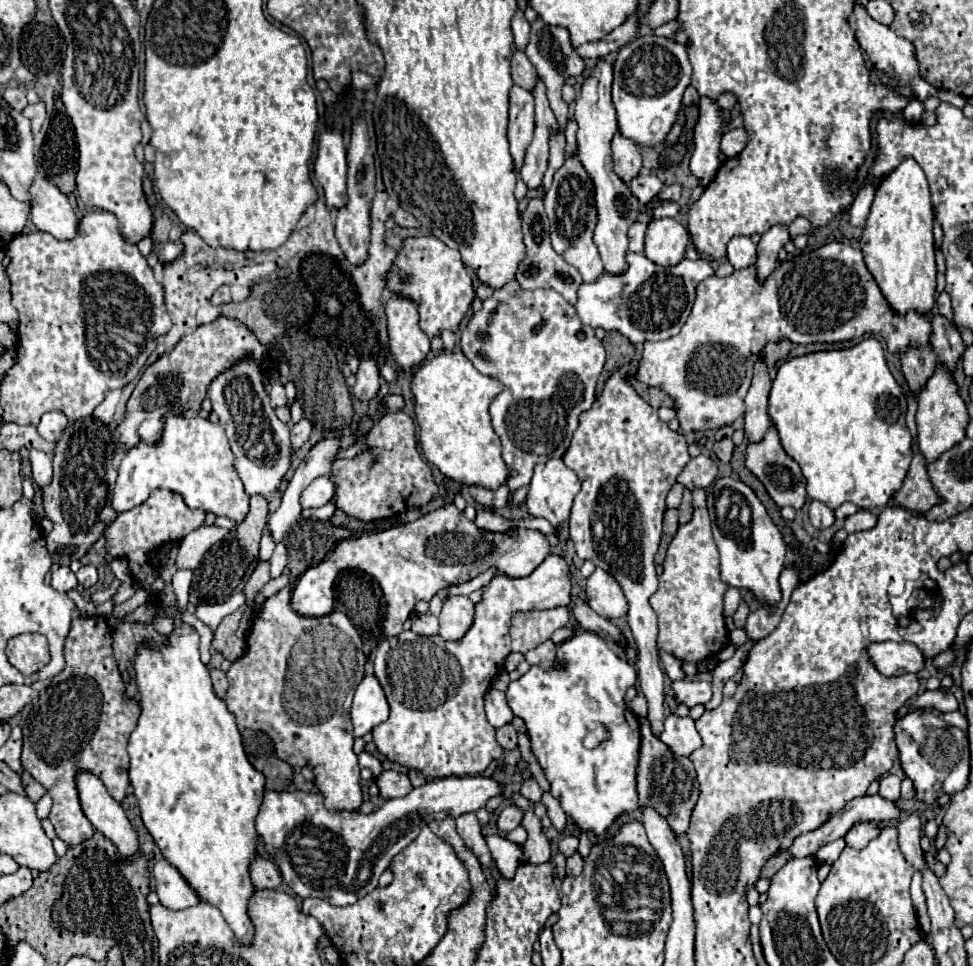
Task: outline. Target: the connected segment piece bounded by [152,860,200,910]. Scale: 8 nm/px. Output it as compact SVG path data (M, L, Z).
M166 860L156 862L152 874L156 878L156 892L160 896L162 906L170 910L182 910L196 906L200 902L196 892L186 884L186 880L170 862Z

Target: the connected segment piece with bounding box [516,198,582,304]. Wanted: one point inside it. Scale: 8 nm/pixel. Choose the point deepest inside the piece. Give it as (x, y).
(542, 268)

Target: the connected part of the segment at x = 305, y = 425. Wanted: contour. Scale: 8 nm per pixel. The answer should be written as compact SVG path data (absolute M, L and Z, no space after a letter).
M302 418L298 424L294 424L294 428L290 430L290 438L292 438L292 452L296 452L310 436L310 430L312 430L312 424L310 420Z

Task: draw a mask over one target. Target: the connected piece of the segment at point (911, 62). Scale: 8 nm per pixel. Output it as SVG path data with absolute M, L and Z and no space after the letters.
M856 6L856 10L854 10L850 22L852 22L852 28L854 28L854 34L856 34L858 44L860 44L862 50L868 54L868 58L872 60L872 64L874 64L876 70L884 72L884 74L886 74L890 80L894 80L896 84L908 86L908 88L914 92L916 100L920 100L920 102L924 102L926 98L938 94L938 88L932 86L930 82L926 82L926 78L920 74L920 64L918 64L918 58L916 58L916 52L914 52L914 44L912 44L910 40L900 38L900 36L894 34L888 26L884 26L884 24L872 20L872 18L866 14L866 10L860 8L860 6Z

